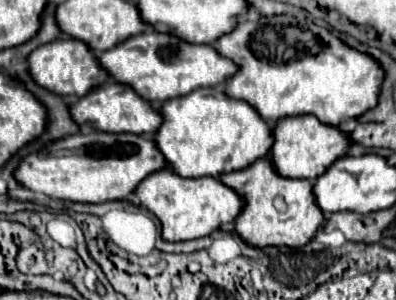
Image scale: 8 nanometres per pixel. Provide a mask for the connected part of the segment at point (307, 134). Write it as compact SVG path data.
M291 116L291 118L281 118L273 128L273 146L269 148L271 154L271 168L285 178L305 178L305 180L315 180L335 158L341 158L351 142L347 142L347 134L335 130L333 126L327 126L319 122L315 116Z

